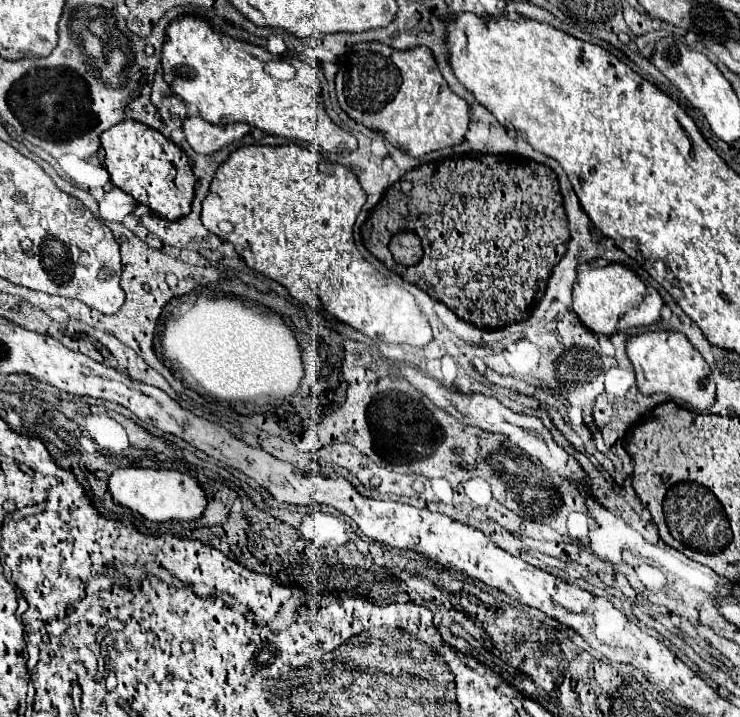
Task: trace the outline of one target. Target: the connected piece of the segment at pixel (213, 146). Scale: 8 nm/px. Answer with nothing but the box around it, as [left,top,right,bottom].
[183,116,249,156]

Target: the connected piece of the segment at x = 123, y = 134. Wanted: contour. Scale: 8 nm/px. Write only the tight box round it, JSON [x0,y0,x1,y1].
[101,120,197,220]

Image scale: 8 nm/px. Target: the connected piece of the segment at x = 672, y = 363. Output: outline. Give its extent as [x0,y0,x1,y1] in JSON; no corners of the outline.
[627,332,715,412]

